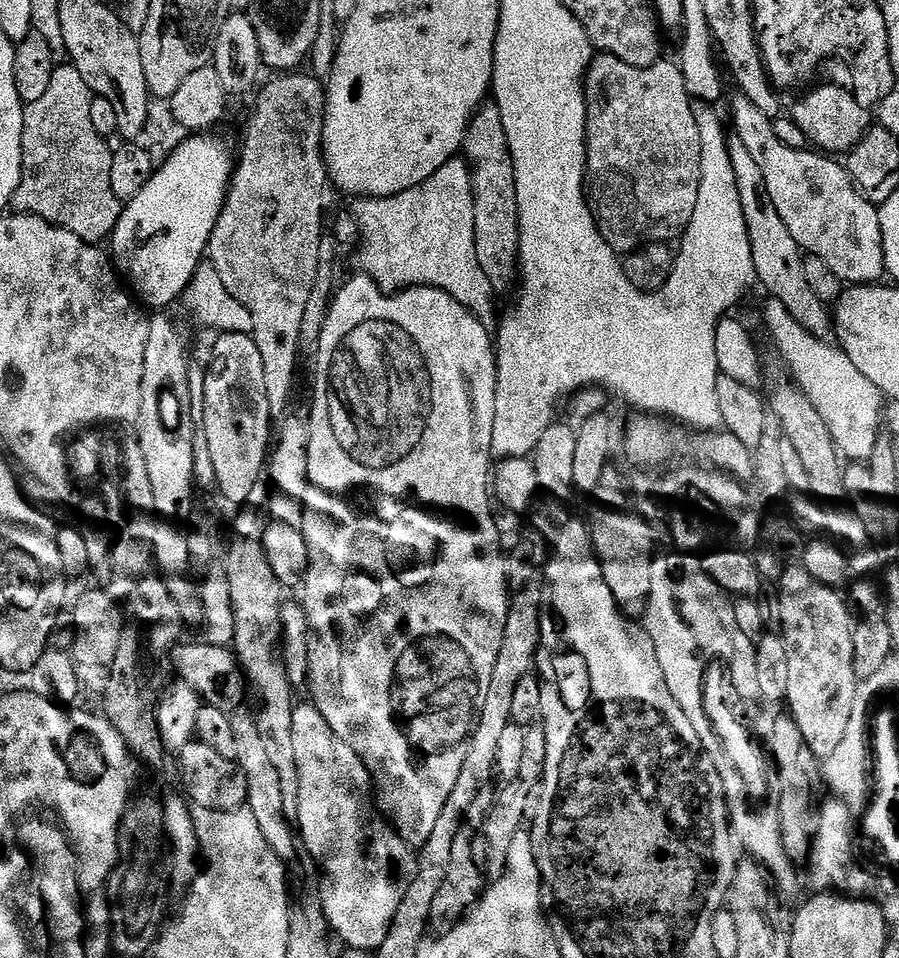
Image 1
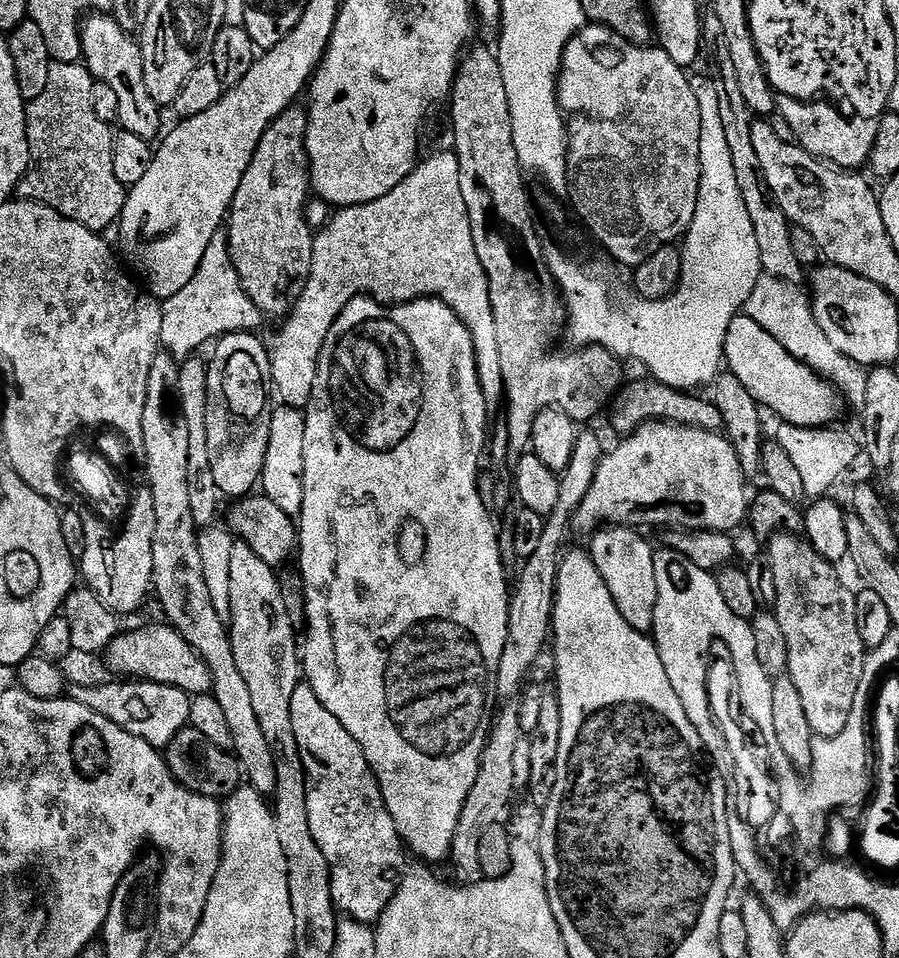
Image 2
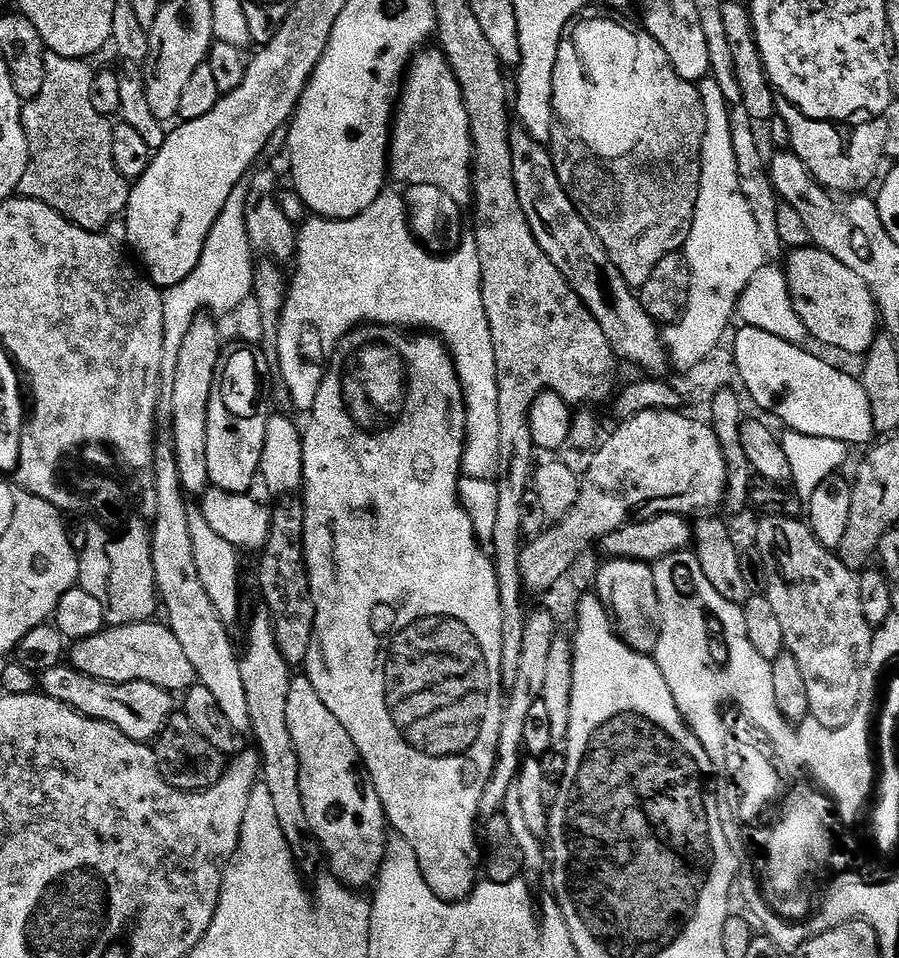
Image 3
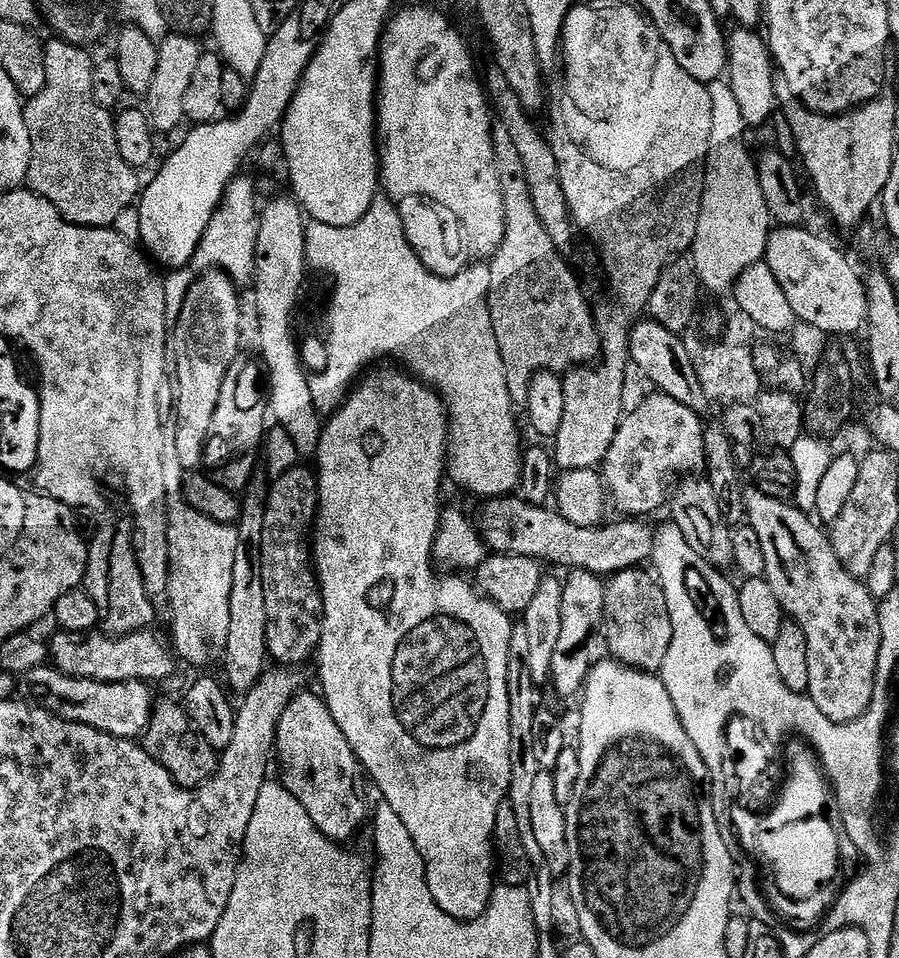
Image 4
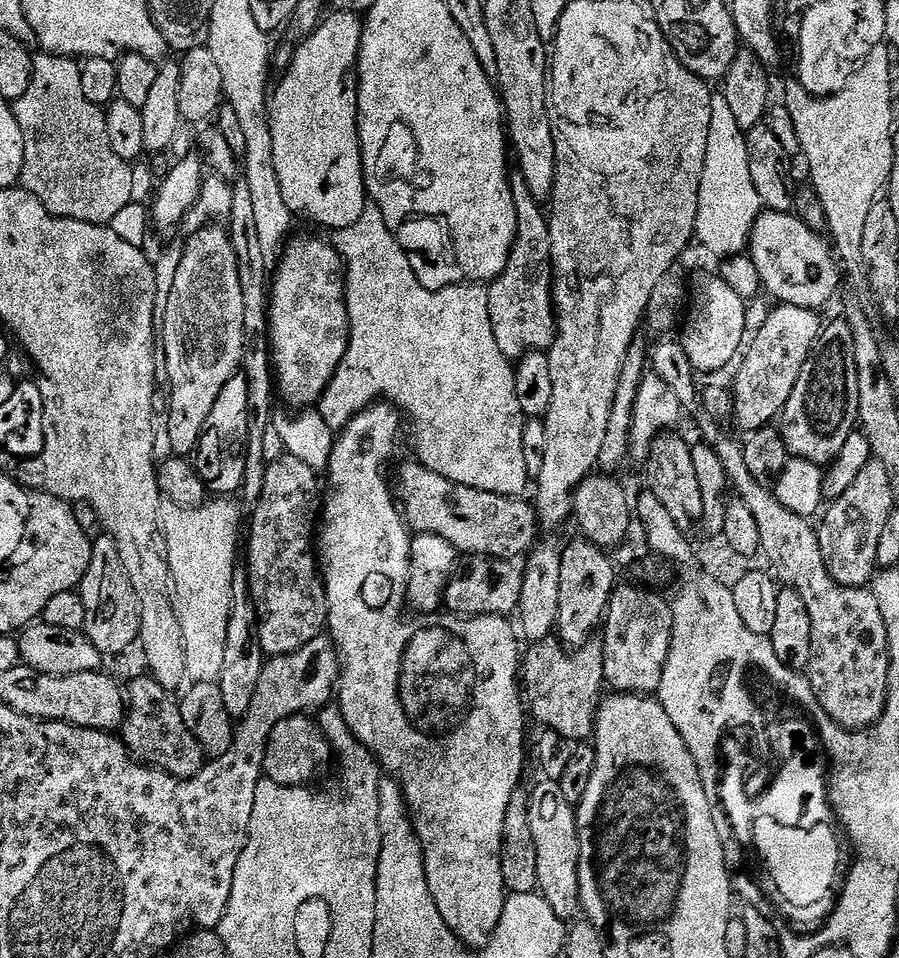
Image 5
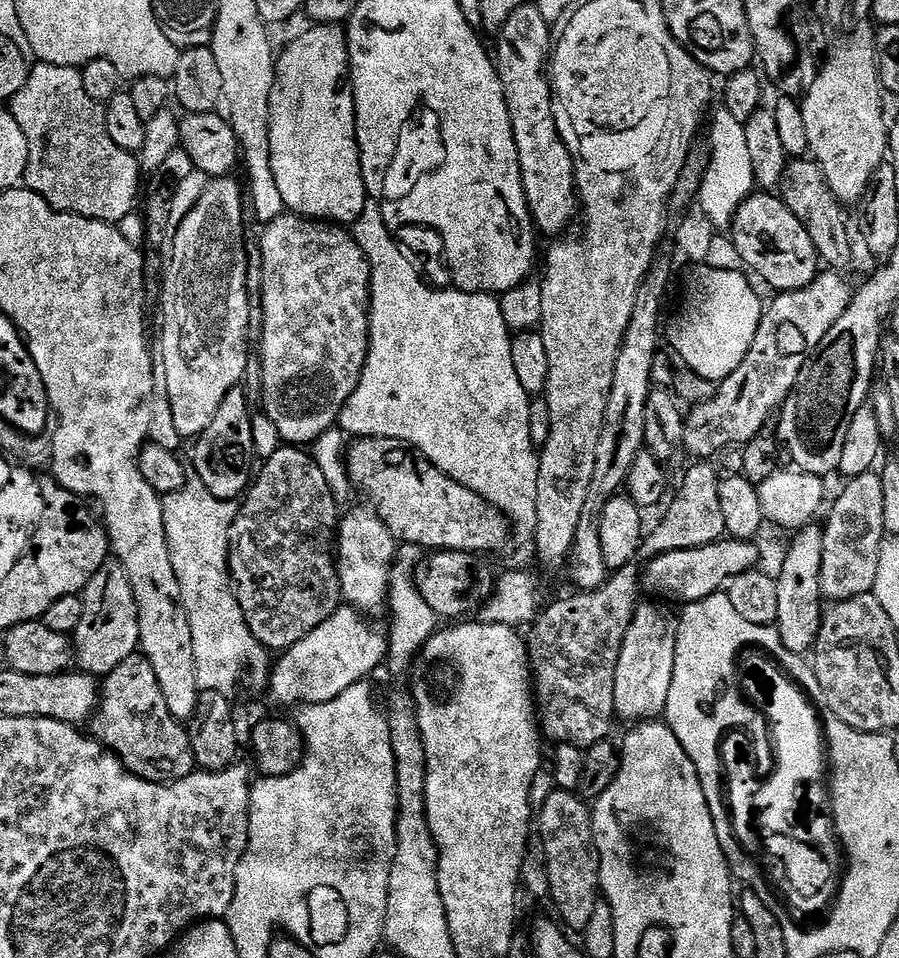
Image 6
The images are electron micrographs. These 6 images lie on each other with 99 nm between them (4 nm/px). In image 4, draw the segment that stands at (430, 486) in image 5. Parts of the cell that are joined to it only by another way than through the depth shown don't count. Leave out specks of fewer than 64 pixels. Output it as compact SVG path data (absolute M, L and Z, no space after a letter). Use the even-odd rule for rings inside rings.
M504 494L499 498L492 498L484 508L480 520L478 516L478 531L484 540L485 549L501 556L525 556L534 558L548 564L561 564L564 570L575 570L581 568L592 572L601 578L611 578L618 572L625 572L631 568L647 565L652 559L656 534L653 525L648 525L640 518L616 518L611 522L605 522L599 528L587 528L586 526L574 526L574 522L566 522L566 518L560 516L559 511L551 507L540 507L531 505L530 502L521 499L516 494Z

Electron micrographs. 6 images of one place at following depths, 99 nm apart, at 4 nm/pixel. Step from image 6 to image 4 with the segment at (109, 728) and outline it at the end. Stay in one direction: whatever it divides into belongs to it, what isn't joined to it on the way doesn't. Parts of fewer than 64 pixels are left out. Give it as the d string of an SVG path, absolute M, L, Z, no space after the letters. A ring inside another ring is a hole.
M157 699L152 706L152 717L148 729L142 737L142 747L148 751L154 762L161 764L182 788L199 788L207 784L216 773L218 753L202 738L202 734L192 727L192 720L183 703Z

